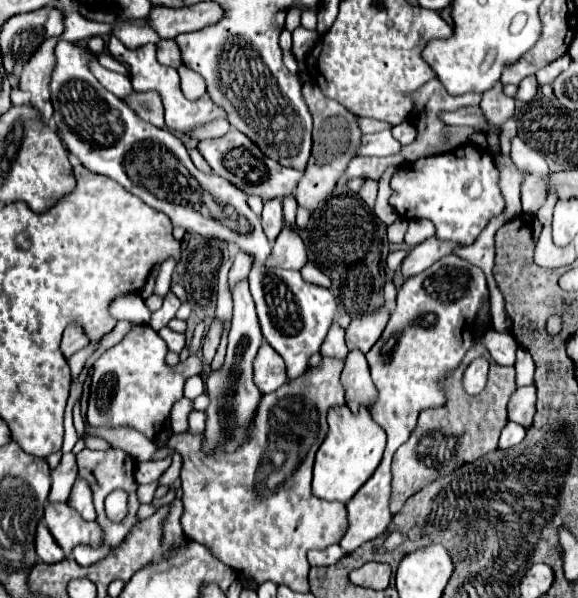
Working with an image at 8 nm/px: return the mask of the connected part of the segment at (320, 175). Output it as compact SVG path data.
M309 80L303 84L303 98L313 116L313 150L311 150L307 168L303 172L303 178L297 184L295 198L301 206L305 206L313 212L327 198L331 198L331 192L333 192L337 180L341 178L349 160L353 158L353 150L361 142L361 130L357 126L355 116L349 110L345 110L345 106L341 106L339 102L325 98L315 82Z

